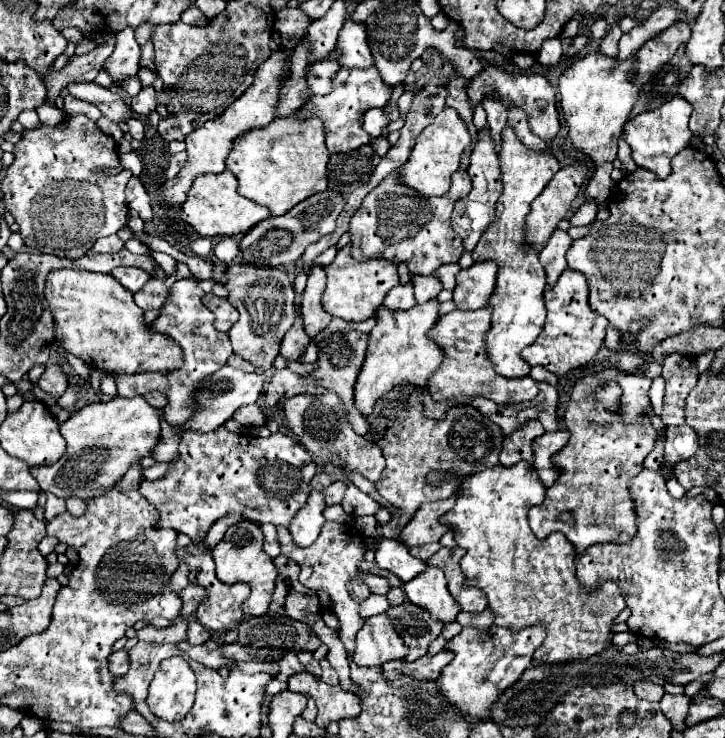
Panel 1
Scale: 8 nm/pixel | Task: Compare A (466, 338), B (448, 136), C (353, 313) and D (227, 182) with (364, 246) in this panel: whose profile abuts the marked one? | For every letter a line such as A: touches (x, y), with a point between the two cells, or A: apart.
A: apart
B: touches (420, 192)
C: touches (369, 258)
D: apart

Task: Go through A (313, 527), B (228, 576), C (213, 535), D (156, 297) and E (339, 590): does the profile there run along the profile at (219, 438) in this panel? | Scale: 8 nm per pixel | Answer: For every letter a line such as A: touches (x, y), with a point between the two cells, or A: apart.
A: touches (299, 509)
B: touches (251, 520)
C: touches (220, 518)
D: apart
E: touches (282, 526)

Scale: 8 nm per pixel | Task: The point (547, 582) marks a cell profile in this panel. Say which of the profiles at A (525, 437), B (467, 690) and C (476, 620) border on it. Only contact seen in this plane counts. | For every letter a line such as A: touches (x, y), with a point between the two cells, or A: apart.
A: touches (515, 463)
B: touches (526, 626)
C: touches (493, 614)

